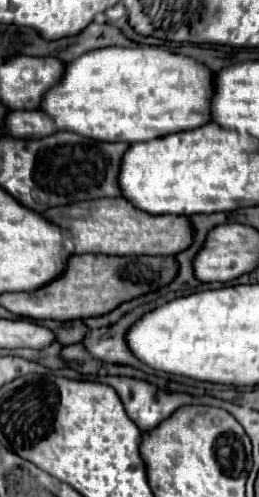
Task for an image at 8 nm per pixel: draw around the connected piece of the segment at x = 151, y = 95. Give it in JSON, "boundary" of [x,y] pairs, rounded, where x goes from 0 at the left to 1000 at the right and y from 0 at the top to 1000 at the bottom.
{"boundary":[[[598,93],[382,97],[259,129],[236,165],[174,189],[158,221],[220,241],[228,262],[297,266],[398,286],[568,286],[660,266],[753,262],[815,245],[815,153],[830,153],[830,145],[792,129]]]}

